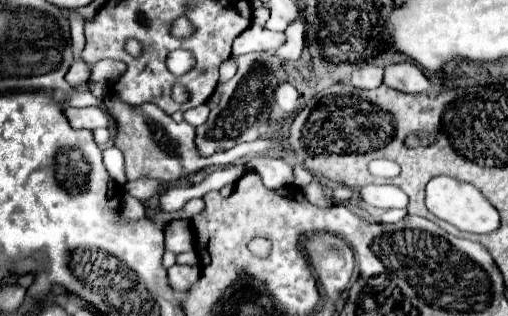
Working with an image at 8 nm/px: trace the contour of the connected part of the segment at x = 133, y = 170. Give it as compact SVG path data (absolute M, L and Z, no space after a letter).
M115 97L105 99L105 107L111 113L111 117L117 117L117 133L115 133L115 147L121 149L125 157L125 175L129 181L141 179L141 177L155 177L161 181L177 181L181 177L187 177L203 167L225 167L235 163L243 151L249 151L245 147L235 147L223 153L215 153L213 157L199 157L193 133L195 127L189 123L175 123L169 115L165 115L157 105L143 103L139 107L121 105Z

